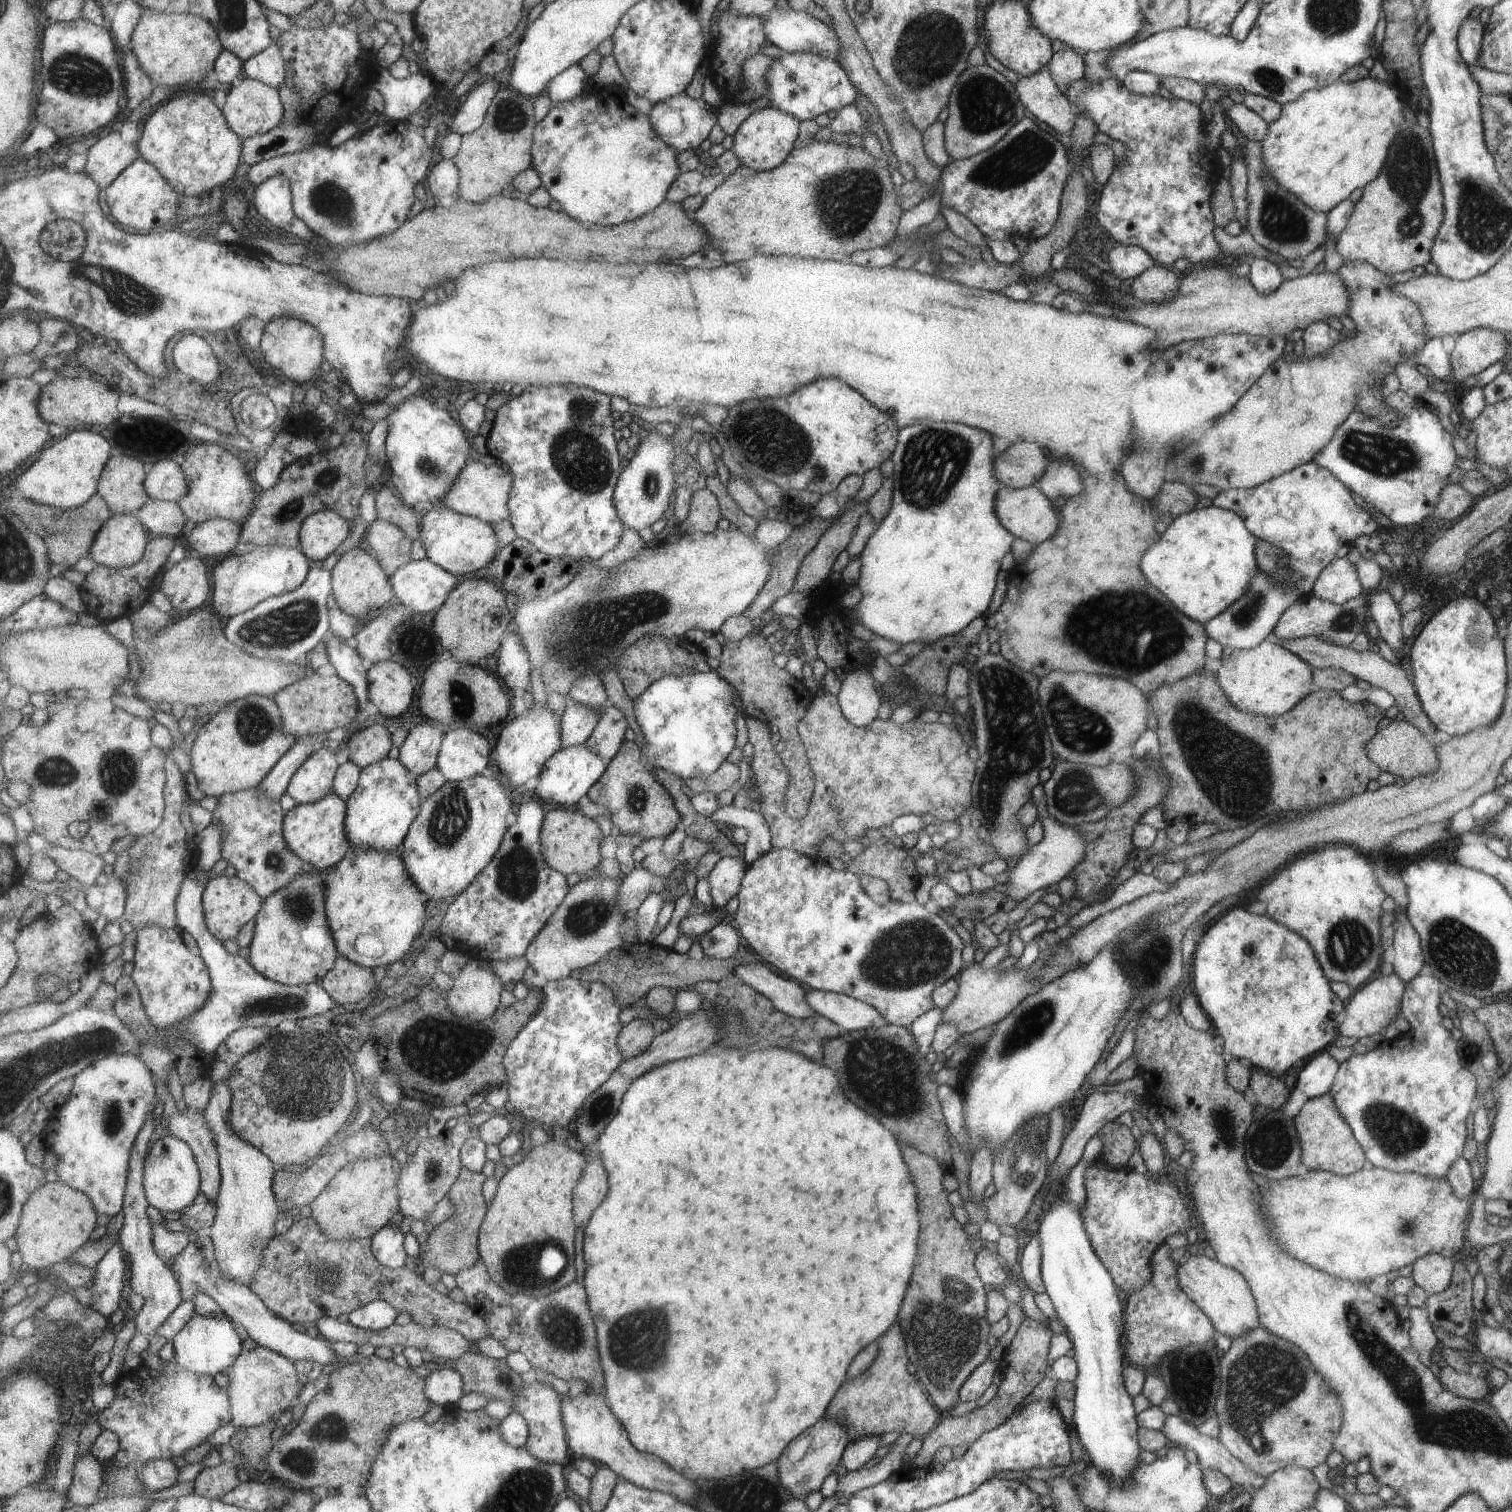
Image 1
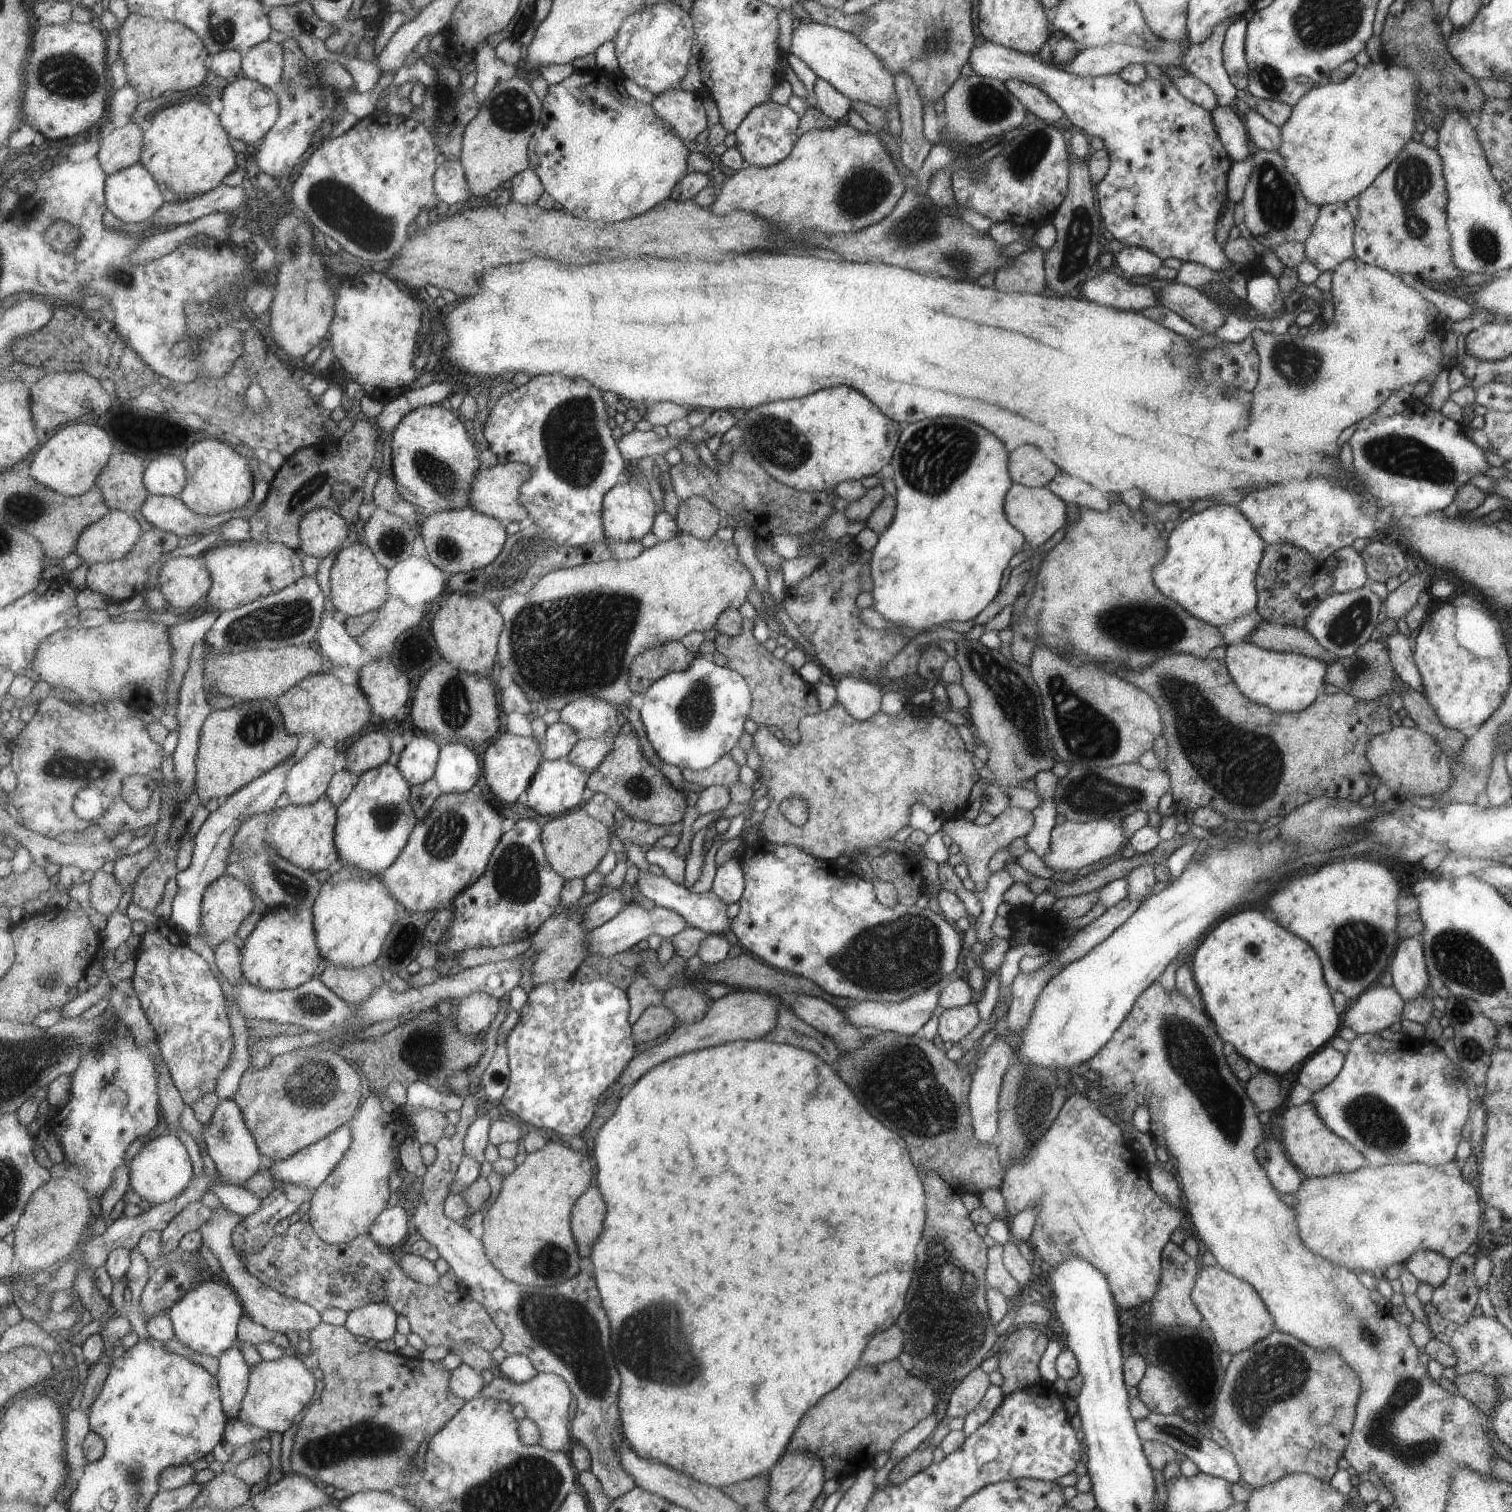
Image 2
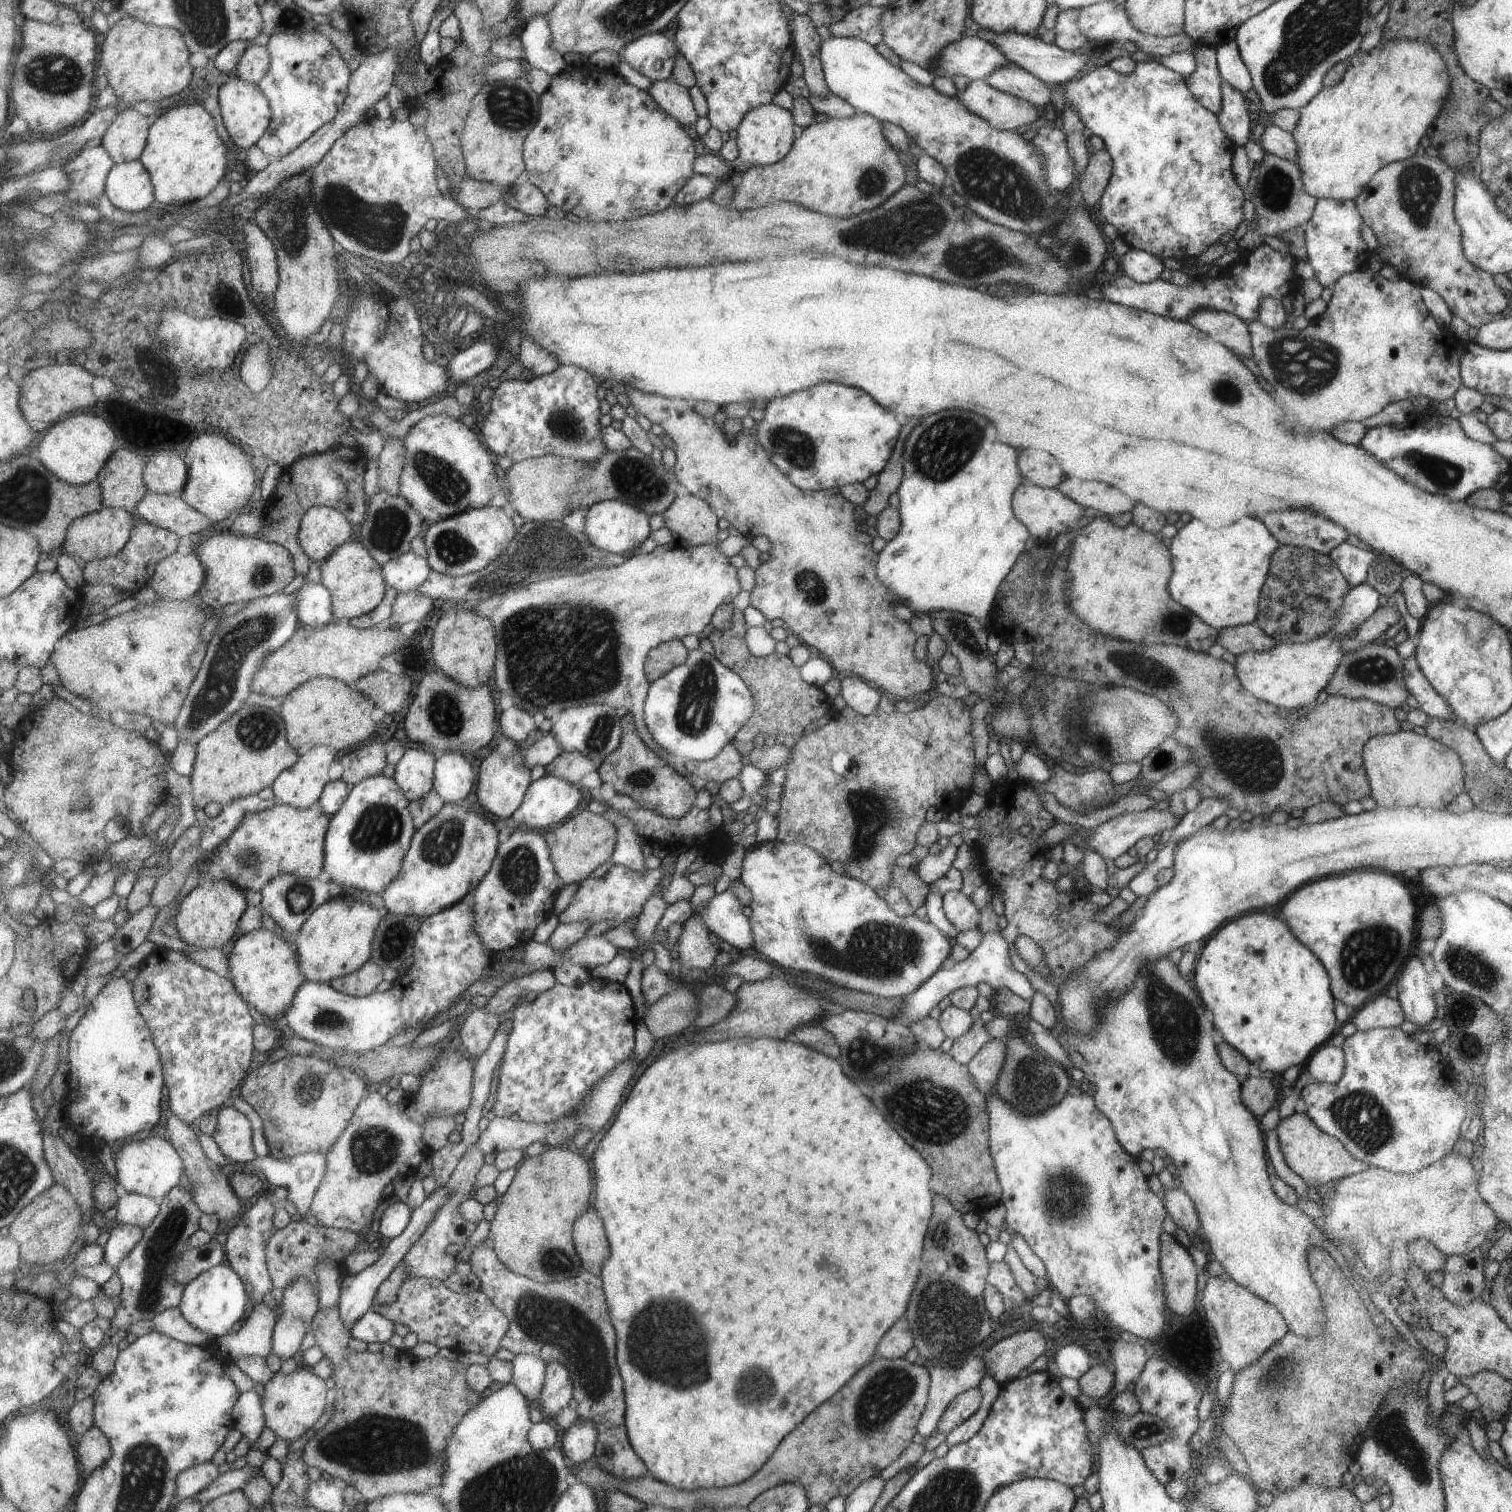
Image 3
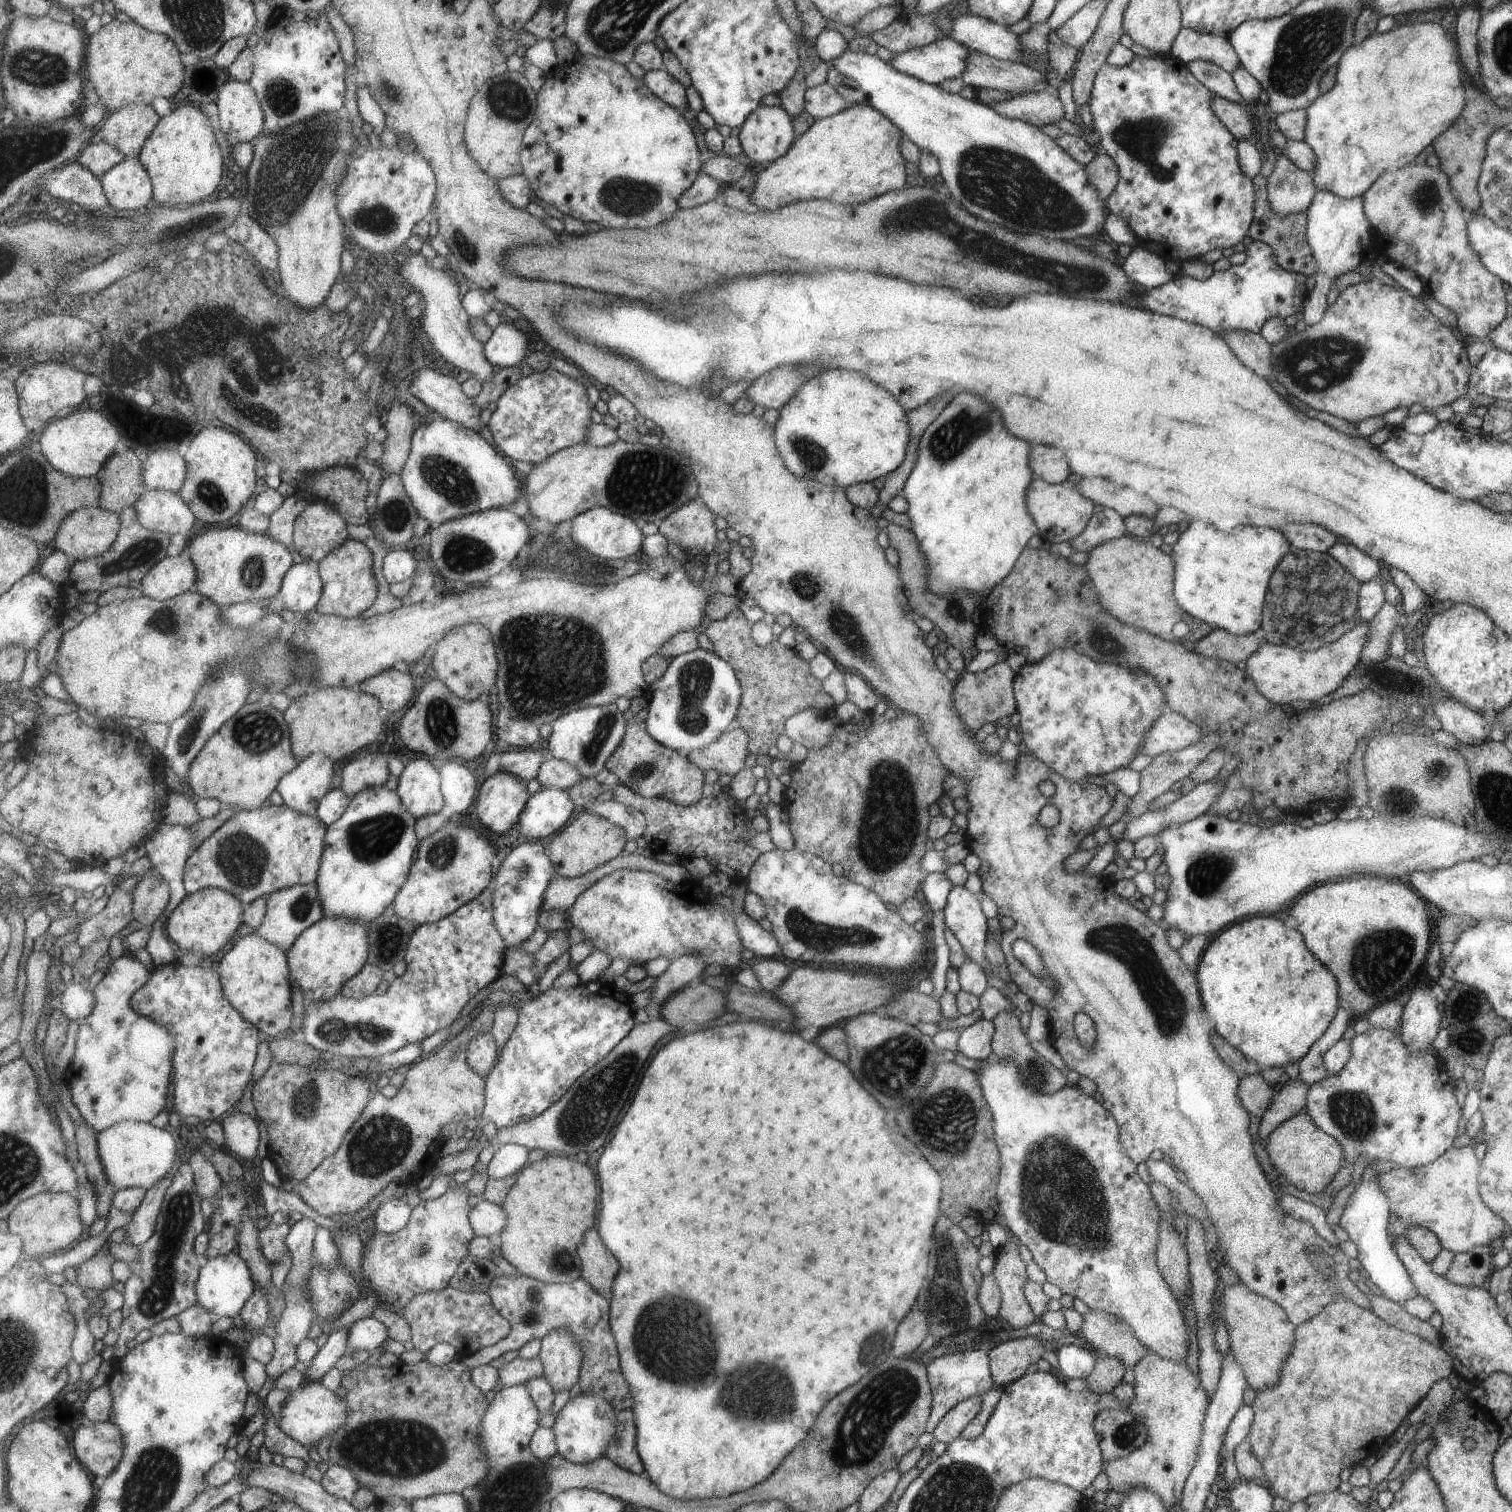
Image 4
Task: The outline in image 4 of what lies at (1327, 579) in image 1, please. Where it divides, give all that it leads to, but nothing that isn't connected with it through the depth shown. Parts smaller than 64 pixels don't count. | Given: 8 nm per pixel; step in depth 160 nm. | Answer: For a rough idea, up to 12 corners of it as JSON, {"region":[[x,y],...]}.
{"region":[[1351,544],[1327,553],[1360,583],[1382,574],[1376,560]]}

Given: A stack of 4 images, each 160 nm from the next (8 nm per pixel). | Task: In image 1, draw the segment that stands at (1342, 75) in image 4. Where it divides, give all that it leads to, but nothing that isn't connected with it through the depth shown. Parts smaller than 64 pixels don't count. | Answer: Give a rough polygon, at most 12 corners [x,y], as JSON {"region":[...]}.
{"region":[[1362,79],[1283,103],[1259,143],[1325,214],[1380,173],[1399,94]]}

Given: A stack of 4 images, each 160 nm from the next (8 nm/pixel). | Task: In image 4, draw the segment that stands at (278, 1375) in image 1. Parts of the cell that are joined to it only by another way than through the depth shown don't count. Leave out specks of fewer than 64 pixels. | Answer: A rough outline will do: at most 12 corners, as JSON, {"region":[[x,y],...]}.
{"region":[[307,1378],[284,1396],[280,1428],[318,1444],[349,1419],[346,1398]]}

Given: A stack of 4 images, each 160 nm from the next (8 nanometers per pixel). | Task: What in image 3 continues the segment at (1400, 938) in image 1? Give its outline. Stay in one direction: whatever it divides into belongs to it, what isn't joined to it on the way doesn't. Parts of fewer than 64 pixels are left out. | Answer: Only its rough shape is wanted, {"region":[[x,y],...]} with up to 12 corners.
{"region":[[1415,955],[1397,976],[1397,1000],[1418,1028],[1435,1016],[1433,990]]}

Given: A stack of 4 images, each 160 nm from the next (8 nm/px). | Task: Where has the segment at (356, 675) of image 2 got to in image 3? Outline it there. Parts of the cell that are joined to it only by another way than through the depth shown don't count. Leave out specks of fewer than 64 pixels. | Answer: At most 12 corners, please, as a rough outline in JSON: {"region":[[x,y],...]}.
{"region":[[307,580],[296,592],[304,625],[321,630],[340,622],[331,592]]}

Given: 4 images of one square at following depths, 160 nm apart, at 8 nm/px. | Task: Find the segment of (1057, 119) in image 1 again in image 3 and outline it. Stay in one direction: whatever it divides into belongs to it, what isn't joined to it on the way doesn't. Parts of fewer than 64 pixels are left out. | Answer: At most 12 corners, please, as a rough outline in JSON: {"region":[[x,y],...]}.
{"region":[[1016,65],[983,78],[1035,107],[1047,104],[1048,85]]}

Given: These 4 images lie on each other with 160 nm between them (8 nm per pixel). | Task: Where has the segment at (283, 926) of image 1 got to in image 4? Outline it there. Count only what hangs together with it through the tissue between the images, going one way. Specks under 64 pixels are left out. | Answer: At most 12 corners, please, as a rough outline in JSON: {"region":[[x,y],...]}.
{"region":[[257,932],[218,967],[264,1036],[293,1021],[288,953]]}

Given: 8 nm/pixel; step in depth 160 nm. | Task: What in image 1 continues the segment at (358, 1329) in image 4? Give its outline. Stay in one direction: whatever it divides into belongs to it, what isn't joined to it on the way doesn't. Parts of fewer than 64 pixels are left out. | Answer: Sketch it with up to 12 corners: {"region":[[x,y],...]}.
{"region":[[387,1301],[356,1308],[350,1323],[368,1331],[388,1329],[397,1309]]}

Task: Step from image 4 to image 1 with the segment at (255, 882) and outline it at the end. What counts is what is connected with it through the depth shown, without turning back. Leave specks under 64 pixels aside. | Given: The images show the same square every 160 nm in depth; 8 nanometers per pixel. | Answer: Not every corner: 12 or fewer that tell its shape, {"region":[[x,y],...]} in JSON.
{"region":[[335,792],[286,811],[289,846],[322,872],[342,861],[348,802]]}

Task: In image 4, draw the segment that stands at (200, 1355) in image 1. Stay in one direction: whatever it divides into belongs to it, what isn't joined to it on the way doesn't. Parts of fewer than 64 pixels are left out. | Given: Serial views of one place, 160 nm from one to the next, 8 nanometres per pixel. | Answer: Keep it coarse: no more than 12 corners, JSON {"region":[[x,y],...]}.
{"region":[[238,1254],[204,1261],[197,1302],[235,1317],[256,1289]]}

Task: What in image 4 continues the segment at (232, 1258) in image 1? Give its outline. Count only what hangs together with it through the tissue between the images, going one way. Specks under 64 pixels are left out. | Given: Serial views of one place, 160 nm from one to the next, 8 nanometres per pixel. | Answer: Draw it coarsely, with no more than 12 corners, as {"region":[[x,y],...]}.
{"region":[[226,1114],[225,1149],[257,1156],[261,1124],[249,1114]]}

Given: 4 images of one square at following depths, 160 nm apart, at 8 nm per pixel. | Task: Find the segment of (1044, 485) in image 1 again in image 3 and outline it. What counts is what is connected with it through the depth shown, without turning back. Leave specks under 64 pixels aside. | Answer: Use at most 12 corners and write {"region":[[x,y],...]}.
{"region":[[1065,476],[1061,494],[1101,515],[1130,512],[1127,495],[1107,484]]}

